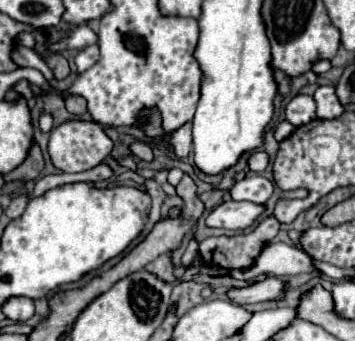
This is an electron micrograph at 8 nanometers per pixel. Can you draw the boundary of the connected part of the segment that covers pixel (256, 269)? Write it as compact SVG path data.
M268 243L262 247L260 255L254 259L254 263L248 269L232 269L230 275L236 279L250 281L258 275L298 275L298 273L312 273L322 277L318 269L314 269L312 259L294 245L286 243Z

